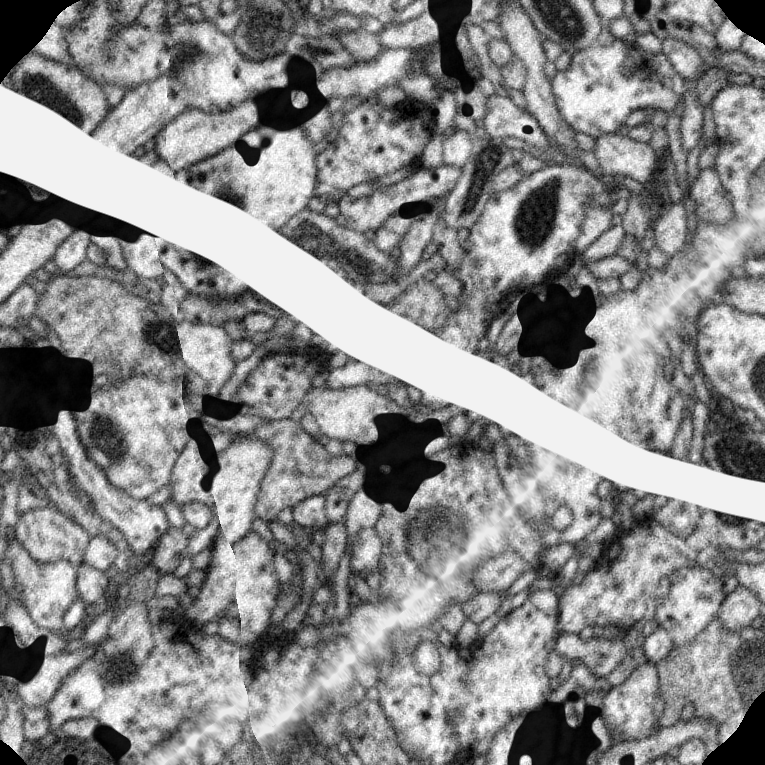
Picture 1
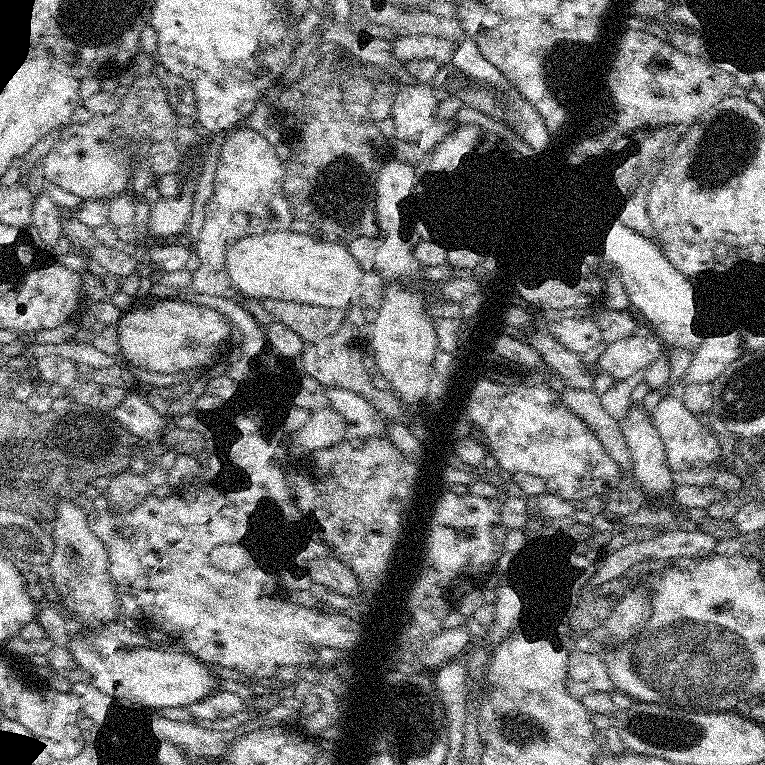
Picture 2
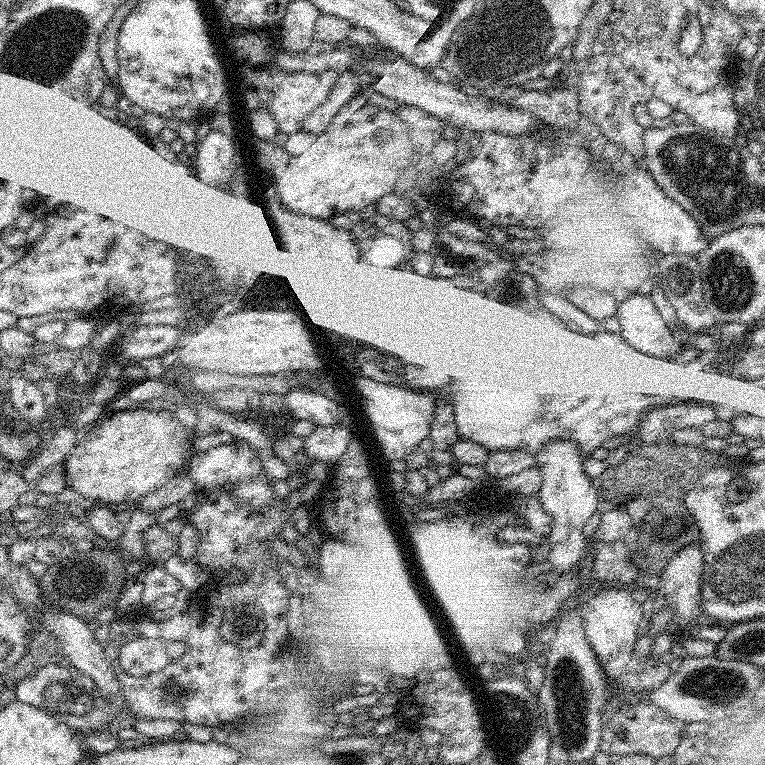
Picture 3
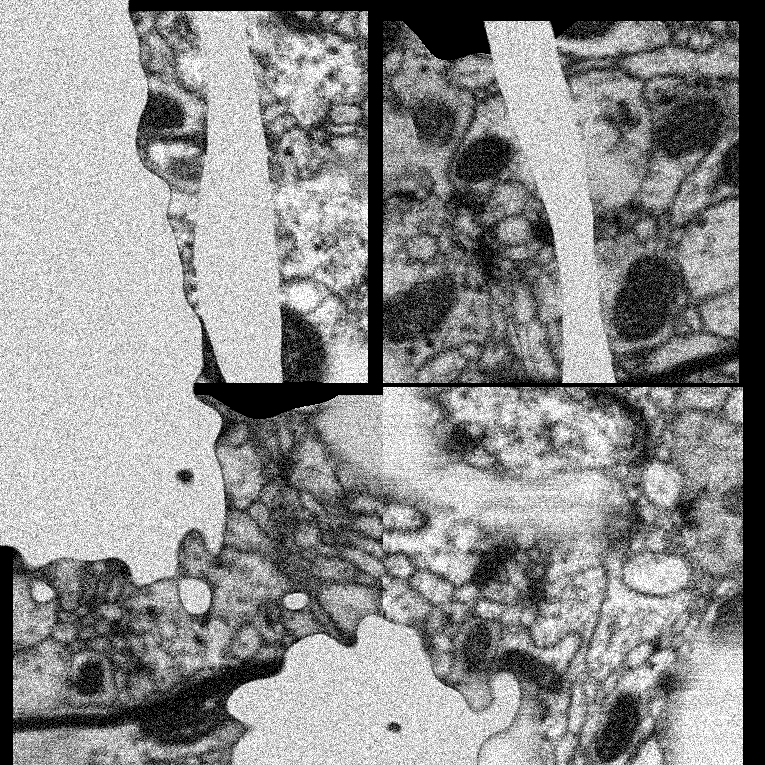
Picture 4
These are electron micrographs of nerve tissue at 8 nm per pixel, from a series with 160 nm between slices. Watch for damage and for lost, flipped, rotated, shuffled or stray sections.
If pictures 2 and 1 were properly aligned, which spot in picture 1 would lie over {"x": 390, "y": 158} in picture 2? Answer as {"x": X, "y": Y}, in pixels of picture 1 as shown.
{"x": 166, "y": 300}

